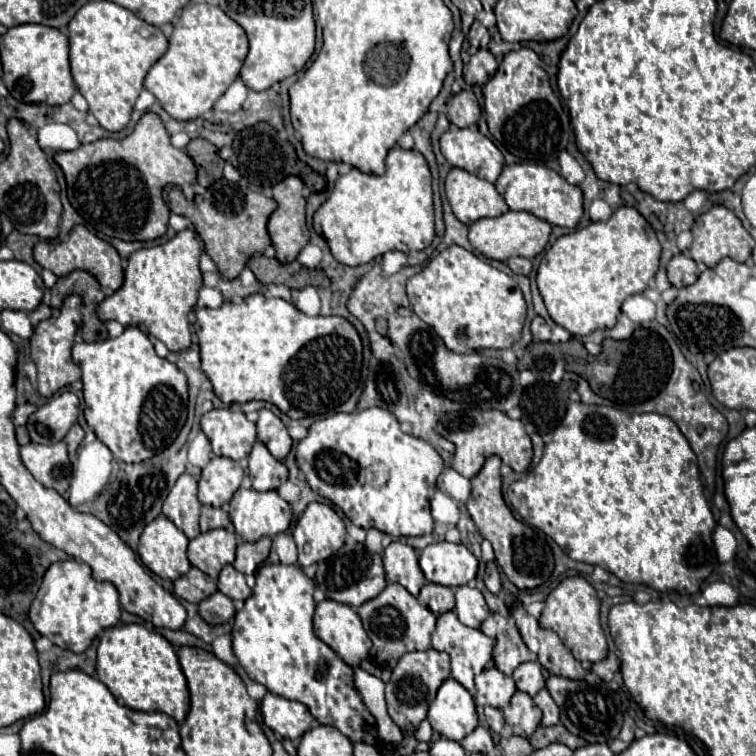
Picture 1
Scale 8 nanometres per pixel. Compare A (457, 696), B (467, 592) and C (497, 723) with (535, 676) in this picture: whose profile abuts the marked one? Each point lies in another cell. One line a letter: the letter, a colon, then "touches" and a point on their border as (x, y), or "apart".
A: apart
B: apart
C: apart

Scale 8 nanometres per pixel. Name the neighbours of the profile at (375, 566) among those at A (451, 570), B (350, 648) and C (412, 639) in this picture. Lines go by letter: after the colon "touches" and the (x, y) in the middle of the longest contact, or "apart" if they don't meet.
A: apart
B: touches (340, 602)
C: touches (371, 598)

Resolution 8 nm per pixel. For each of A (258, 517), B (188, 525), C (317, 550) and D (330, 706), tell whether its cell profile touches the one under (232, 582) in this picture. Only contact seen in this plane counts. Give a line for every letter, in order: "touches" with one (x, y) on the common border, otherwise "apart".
A: apart
B: apart
C: apart
D: touches (249, 595)

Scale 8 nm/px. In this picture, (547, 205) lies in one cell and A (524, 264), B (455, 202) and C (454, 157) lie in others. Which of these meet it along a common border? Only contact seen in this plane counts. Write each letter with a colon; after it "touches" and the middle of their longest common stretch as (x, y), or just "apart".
A: apart
B: touches (501, 196)
C: touches (499, 173)

